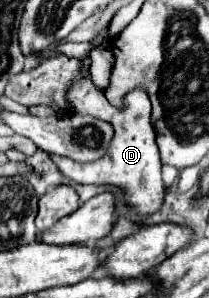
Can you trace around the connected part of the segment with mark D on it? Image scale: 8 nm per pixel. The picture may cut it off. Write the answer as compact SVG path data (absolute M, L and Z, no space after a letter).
M90 57L80 59L82 63L82 79L76 79L68 93L68 105L72 111L80 111L82 107L92 107L92 117L98 117L114 127L114 137L108 145L108 151L102 159L96 159L94 163L78 163L74 159L66 159L62 155L50 155L58 171L72 179L74 183L94 183L94 185L116 185L126 189L126 201L136 209L140 215L150 215L160 209L164 201L166 185L160 177L160 153L156 145L156 133L150 123L150 99L142 87L136 87L134 91L128 91L122 99L122 109L108 103L104 97L104 91L96 87L90 79Z

